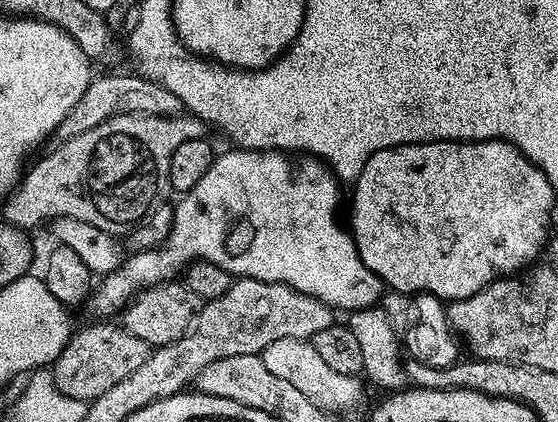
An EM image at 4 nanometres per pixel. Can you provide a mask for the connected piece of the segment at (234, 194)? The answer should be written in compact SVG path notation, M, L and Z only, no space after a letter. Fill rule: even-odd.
M232 147L229 150L221 157L220 154L213 156L206 175L202 175L202 179L198 179L198 183L194 183L194 187L190 187L190 191L179 198L180 202L175 202L172 230L166 244L133 252L125 265L119 267L120 249L116 246L117 238L113 234L69 217L57 217L51 222L50 229L59 244L70 247L93 274L108 273L104 282L95 286L90 297L90 304L104 316L101 318L111 318L108 317L111 313L119 314L141 289L173 280L177 276L176 269L183 270L195 260L214 263L214 267L222 267L222 271L231 273L236 279L249 277L270 284L286 284L336 311L375 306L385 296L386 286L378 275L374 275L374 271L370 271L370 267L366 267L366 263L362 263L351 232L345 226L343 229L336 218L342 185L327 164L319 159L293 159L289 154L274 149Z

